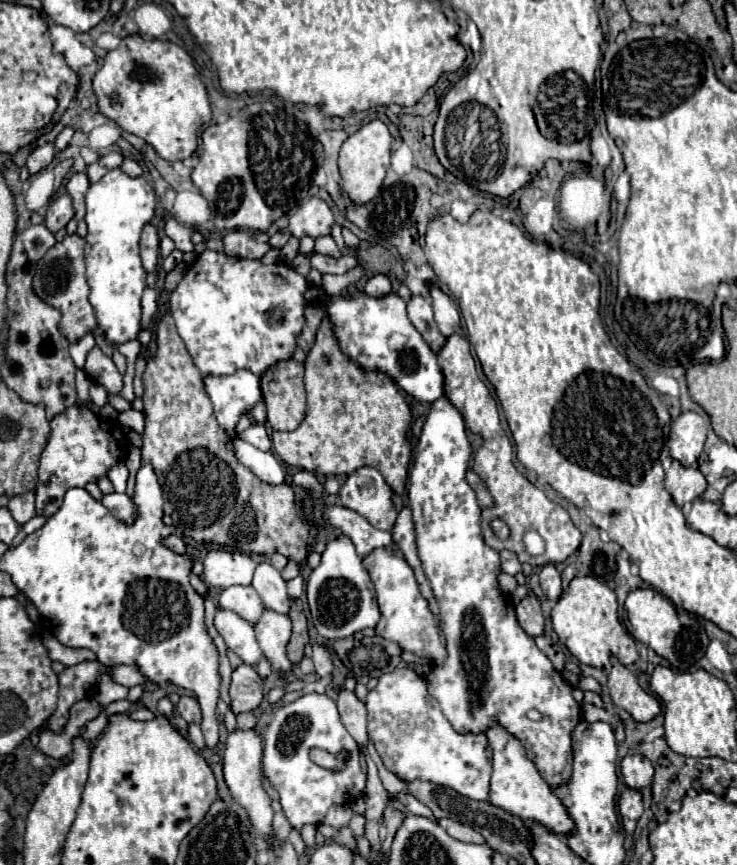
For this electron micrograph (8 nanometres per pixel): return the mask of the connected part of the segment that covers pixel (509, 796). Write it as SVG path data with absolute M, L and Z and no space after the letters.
M493 724L485 730L489 744L493 748L493 778L491 778L491 792L489 800L493 806L505 808L523 820L535 820L545 824L549 830L557 834L569 834L573 830L573 822L567 816L565 806L561 800L551 792L549 784L537 772L535 764L529 760L523 744L519 738L509 734L501 724Z

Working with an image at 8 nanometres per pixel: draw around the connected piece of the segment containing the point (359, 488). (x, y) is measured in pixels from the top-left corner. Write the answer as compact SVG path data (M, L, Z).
M363 466L347 476L341 486L339 500L343 506L365 516L379 530L393 530L397 512L391 502L391 488L385 484L379 470Z

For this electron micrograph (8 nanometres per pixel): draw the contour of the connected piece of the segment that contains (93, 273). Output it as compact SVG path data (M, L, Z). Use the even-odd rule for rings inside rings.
M115 168L107 172L99 182L89 186L87 214L89 226L85 262L87 282L91 288L89 302L95 308L97 324L111 344L125 344L133 340L141 328L141 294L145 290L147 272L139 258L139 234L143 226L153 218L155 192L145 178L131 178Z

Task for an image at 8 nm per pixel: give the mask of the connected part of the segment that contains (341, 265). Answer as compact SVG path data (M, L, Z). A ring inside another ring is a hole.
M311 254L311 266L317 268L321 274L345 274L351 268L359 266L355 256L341 256L341 258L329 258L329 256L321 256L321 254Z

